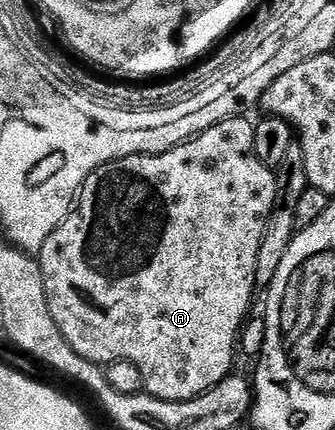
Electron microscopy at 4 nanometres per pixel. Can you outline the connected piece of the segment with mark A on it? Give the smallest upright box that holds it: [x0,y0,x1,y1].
[38,114,276,402]

